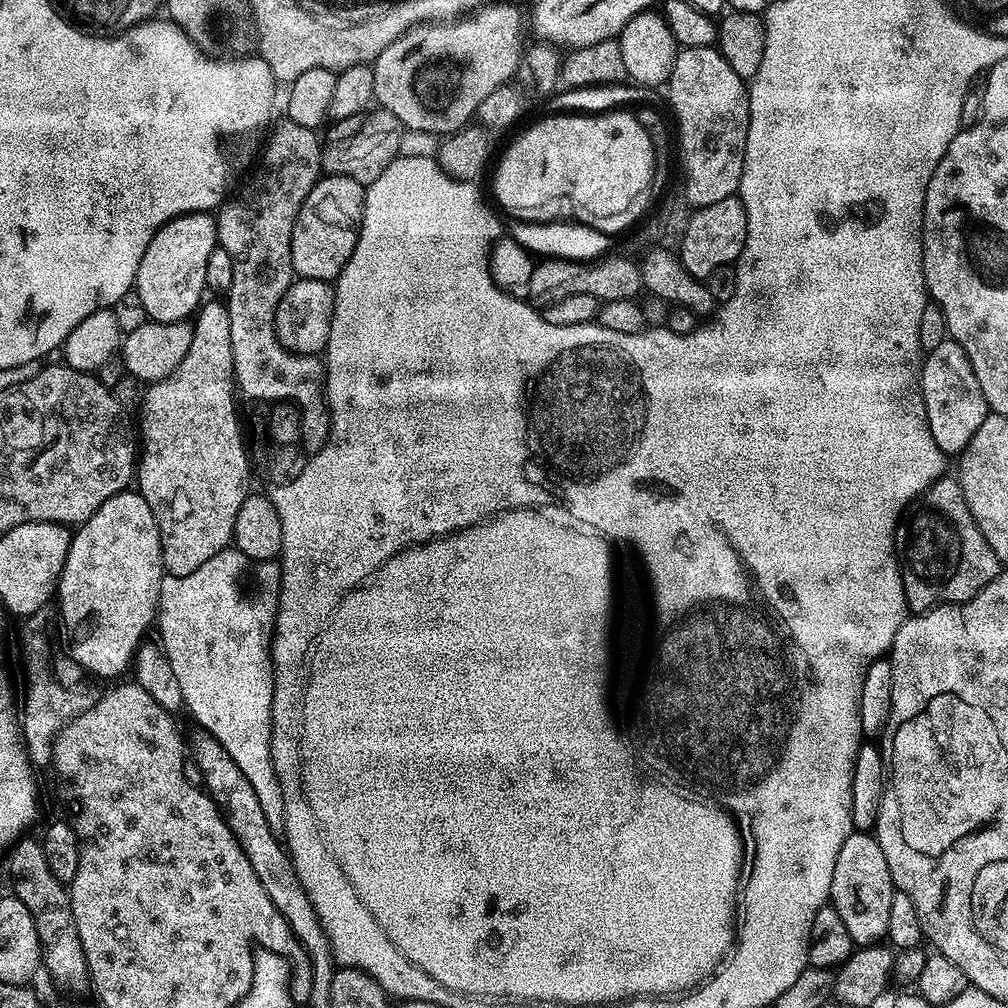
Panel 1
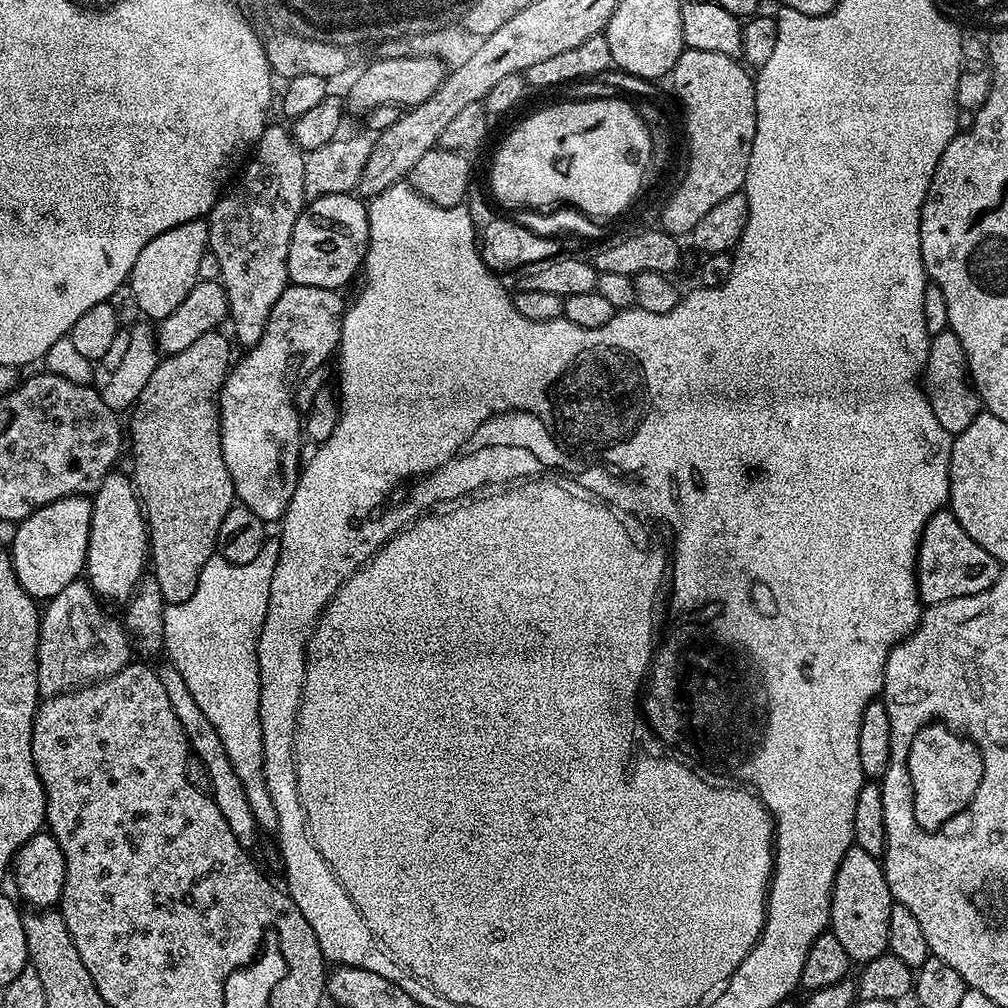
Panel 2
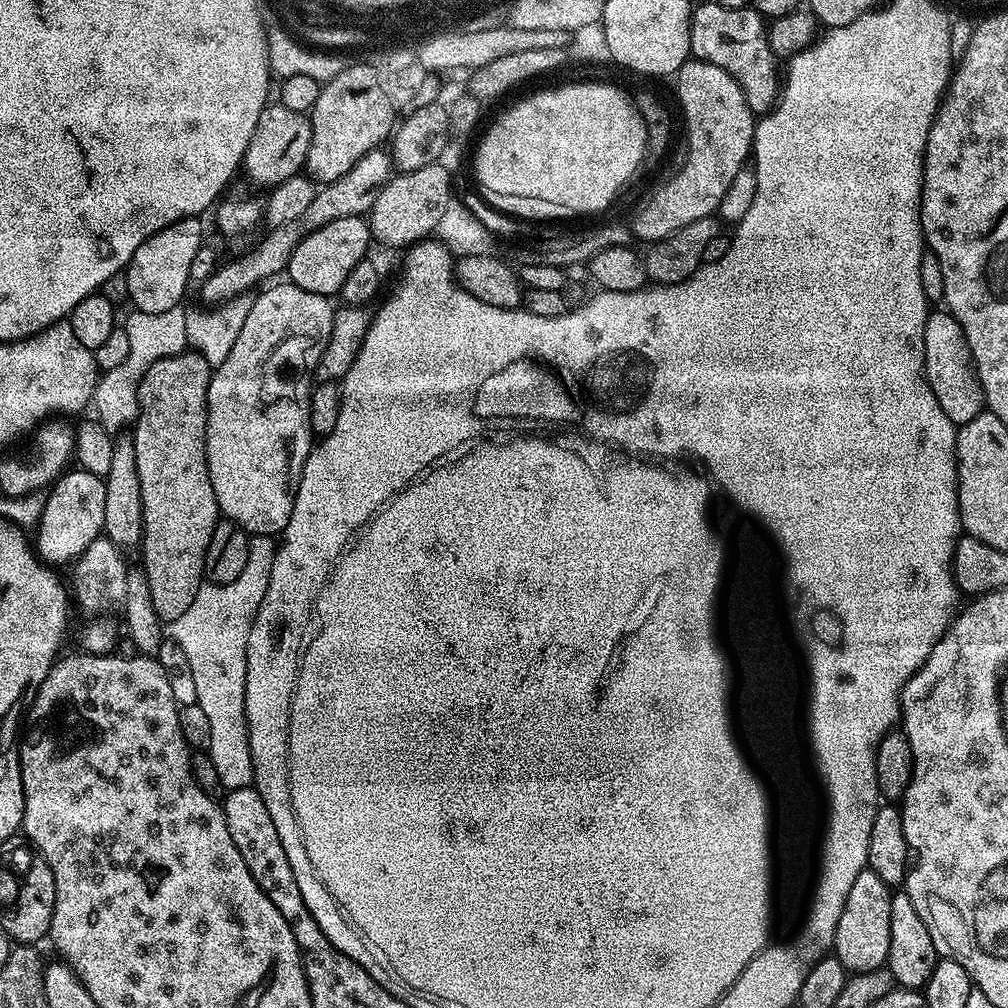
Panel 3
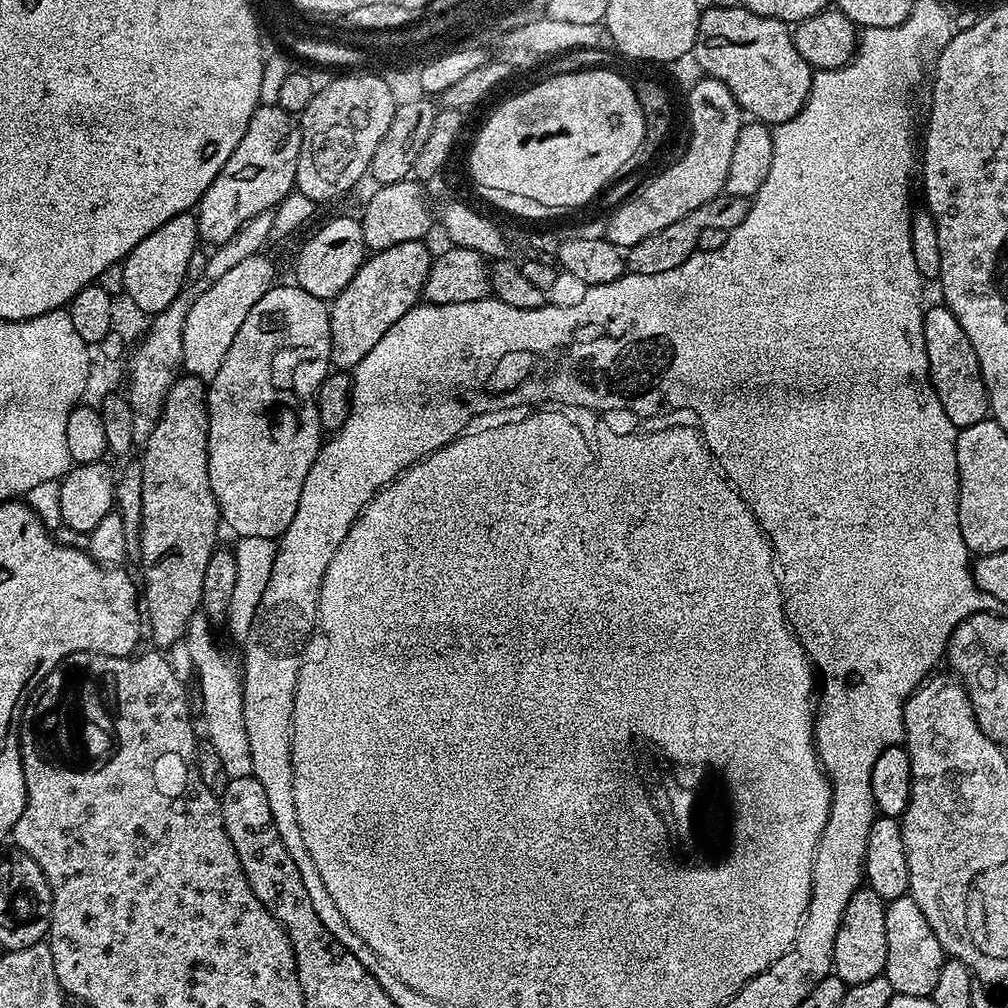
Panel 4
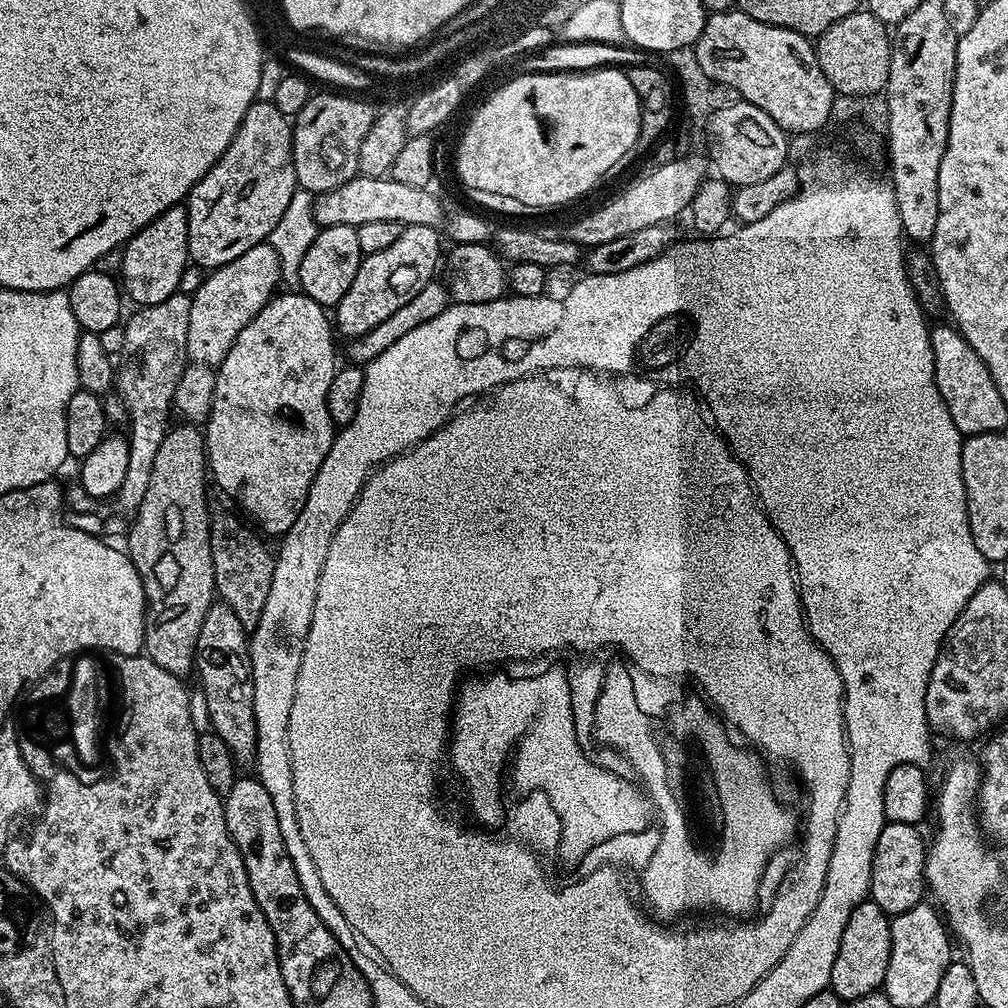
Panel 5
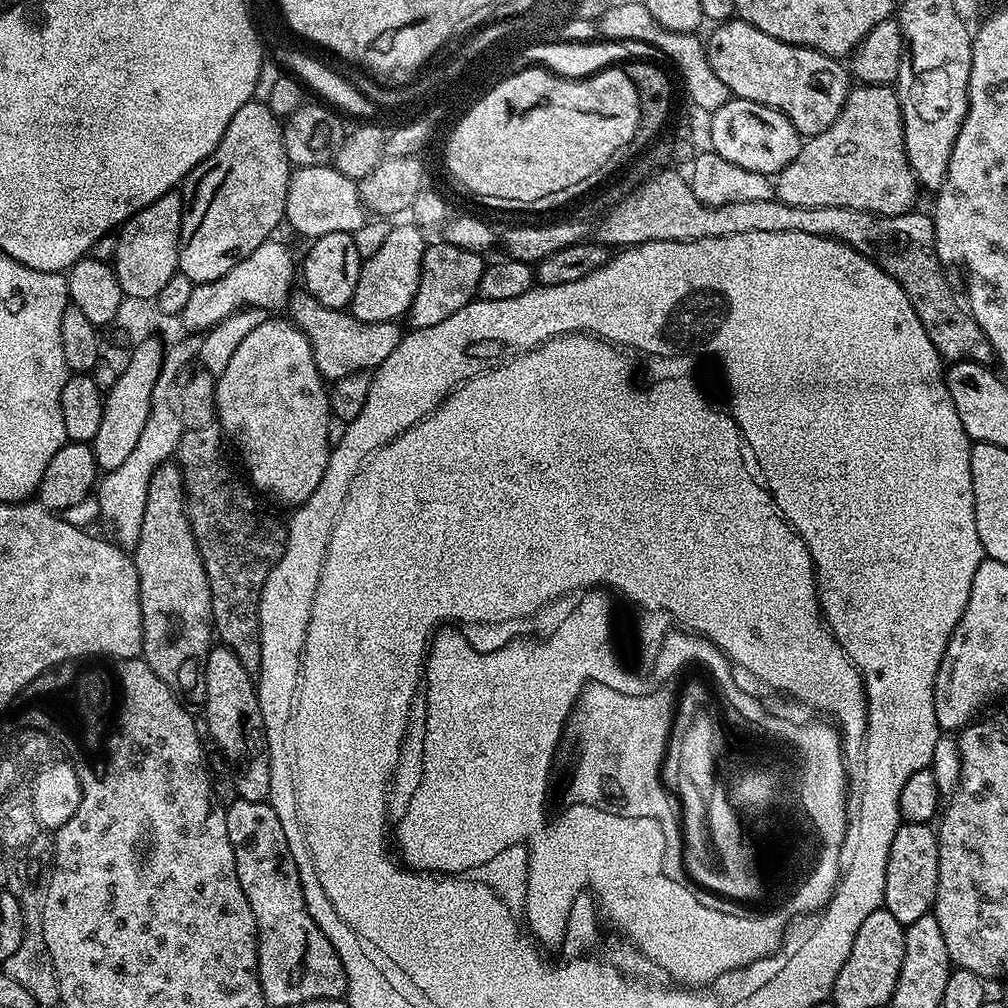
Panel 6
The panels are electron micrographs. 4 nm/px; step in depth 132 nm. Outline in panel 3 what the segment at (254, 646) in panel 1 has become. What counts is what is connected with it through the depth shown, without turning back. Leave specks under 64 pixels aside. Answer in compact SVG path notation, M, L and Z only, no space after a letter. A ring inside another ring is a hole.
M252 536L250 540L250 558L246 562L246 570L234 578L234 582L215 585L211 590L202 590L194 594L194 602L179 618L170 622L170 638L182 648L190 662L191 673L194 674L197 700L195 707L200 708L204 720L208 723L208 747L206 753L218 770L219 781L228 792L239 788L247 788L253 783L252 755L250 754L250 734L246 718L246 646L250 642L250 626L266 598L266 590L270 586L270 570L274 570L274 558L278 544L271 536Z

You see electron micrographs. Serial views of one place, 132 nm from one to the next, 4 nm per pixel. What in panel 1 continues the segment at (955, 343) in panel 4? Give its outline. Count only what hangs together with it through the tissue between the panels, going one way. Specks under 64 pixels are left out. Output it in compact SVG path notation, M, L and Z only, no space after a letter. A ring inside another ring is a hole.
M954 339L943 340L923 357L920 365L920 393L926 402L926 418L930 422L930 434L945 454L959 454L974 438L978 426L990 414L986 398L982 398L982 386L974 378L970 358L966 350Z

